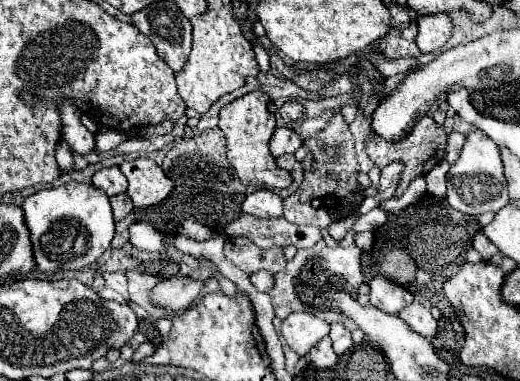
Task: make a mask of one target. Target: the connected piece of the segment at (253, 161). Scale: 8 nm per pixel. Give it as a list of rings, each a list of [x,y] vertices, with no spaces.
[[[261,90],[249,92],[219,110],[219,128],[227,138],[227,158],[231,166],[237,170],[237,176],[243,184],[251,186],[267,186],[267,188],[289,188],[291,174],[287,170],[277,168],[275,159],[269,150],[269,138],[276,129],[276,119],[267,110],[269,96]]]

